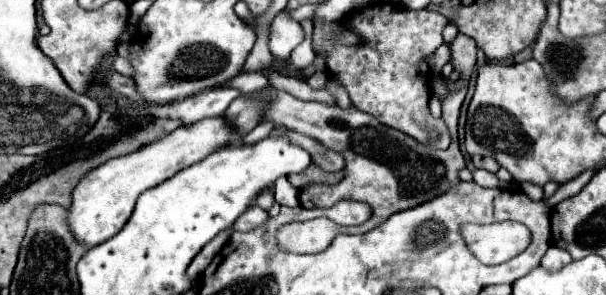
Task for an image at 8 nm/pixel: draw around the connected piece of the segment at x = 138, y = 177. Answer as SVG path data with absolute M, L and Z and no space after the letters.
M212 117L188 127L178 127L174 133L168 133L166 137L144 145L142 149L128 153L126 157L114 157L98 169L92 169L74 187L72 205L66 213L66 223L74 239L86 247L96 247L102 241L114 237L130 219L136 199L142 191L160 185L174 173L204 159L228 141L240 141L240 137L236 137L236 133L230 129L230 125L226 125L222 117Z

